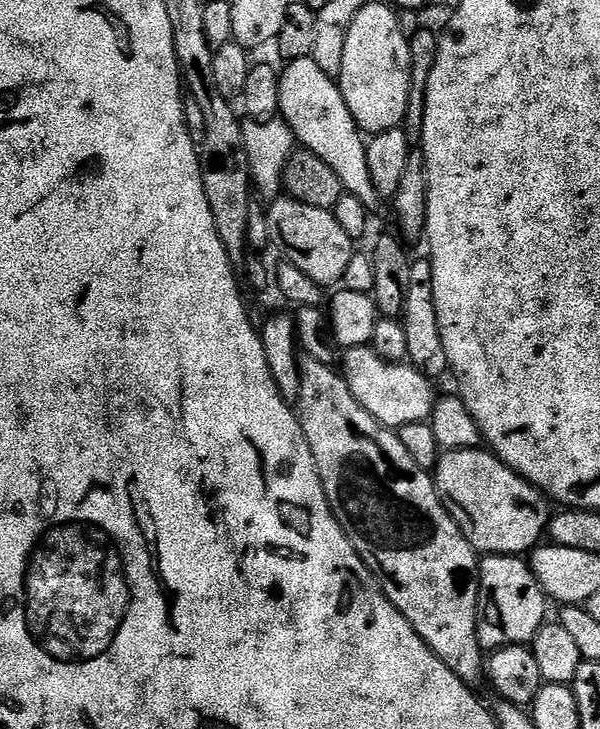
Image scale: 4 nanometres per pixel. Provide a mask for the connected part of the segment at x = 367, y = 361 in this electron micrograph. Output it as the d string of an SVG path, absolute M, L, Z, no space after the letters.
M369 345L345 348L342 352L342 360L343 356L344 368L342 367L342 375L346 386L350 386L350 394L354 394L354 398L358 402L358 406L362 406L362 410L369 412L385 428L398 430L410 422L425 422L431 417L432 405L436 403L438 396L437 393L432 393L433 381L425 376L419 368L408 362L402 364L386 362Z

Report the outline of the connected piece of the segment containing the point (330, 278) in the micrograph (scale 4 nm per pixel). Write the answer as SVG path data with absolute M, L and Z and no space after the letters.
M287 194L271 201L266 209L271 243L280 247L283 259L315 284L339 285L354 253L354 237L338 226L335 215L326 208L306 206Z

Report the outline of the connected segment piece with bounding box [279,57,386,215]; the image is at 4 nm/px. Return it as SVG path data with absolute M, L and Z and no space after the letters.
M312 57L291 60L284 67L279 80L281 119L290 126L305 151L315 154L338 175L341 189L347 195L358 198L370 214L380 213L386 202L370 181L367 143L342 98L339 83L326 75Z

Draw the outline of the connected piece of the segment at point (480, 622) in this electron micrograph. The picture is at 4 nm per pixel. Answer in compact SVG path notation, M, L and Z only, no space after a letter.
M485 555L478 564L480 597L476 629L481 649L495 650L507 644L531 645L538 630L546 623L544 616L550 601L532 573L532 565L520 556Z

